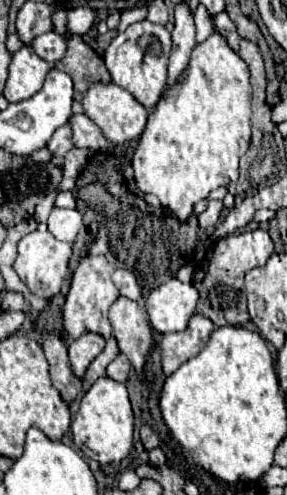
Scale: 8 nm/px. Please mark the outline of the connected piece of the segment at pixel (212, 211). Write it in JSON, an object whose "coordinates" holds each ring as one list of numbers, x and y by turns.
{"coordinates":[[211,201,209,207,207,207,201,215,197,215,199,227,201,227,201,229,215,227,217,221,219,221,219,217,221,217,221,211,223,211,223,203,221,203,221,201]]}

